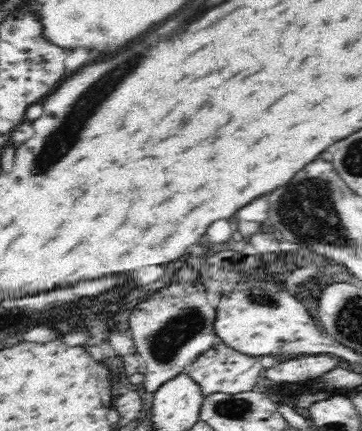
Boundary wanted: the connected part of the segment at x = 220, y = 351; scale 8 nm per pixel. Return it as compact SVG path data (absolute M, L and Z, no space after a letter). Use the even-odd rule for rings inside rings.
M222 341L208 351L202 352L189 366L185 367L185 371L200 385L205 397L216 392L240 393L253 391L262 369L264 369L262 356L249 356L240 353L228 347Z

